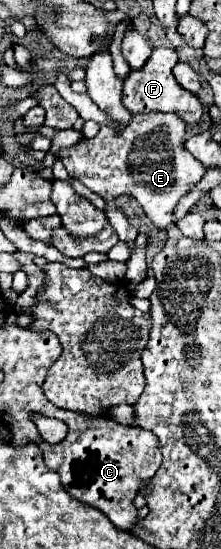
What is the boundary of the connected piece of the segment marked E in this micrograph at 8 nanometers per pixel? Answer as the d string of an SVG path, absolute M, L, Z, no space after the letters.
M71 91L69 103L77 107L81 117L89 117L99 121L101 129L93 139L85 139L75 147L59 151L57 157L63 159L67 173L89 187L93 193L101 195L107 206L105 213L110 225L117 233L120 241L134 241L139 234L139 229L132 226L123 211L116 207L114 200L119 195L129 195L139 201L149 221L161 231L167 233L167 227L173 225L173 211L181 197L191 191L205 175L205 167L185 149L187 125L179 115L173 113L131 113L131 123L119 127L107 113L99 111L97 105L91 101L89 95L77 95Z

